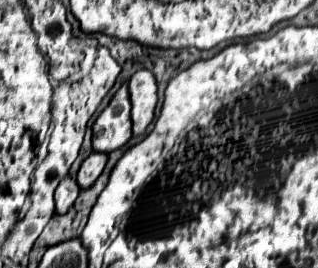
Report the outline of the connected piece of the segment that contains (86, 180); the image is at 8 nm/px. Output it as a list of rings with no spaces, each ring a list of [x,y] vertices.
[[[92,153],[88,159],[84,159],[84,163],[82,163],[82,167],[80,167],[78,175],[76,175],[76,183],[78,183],[80,191],[92,187],[92,183],[102,173],[106,161],[108,161],[108,155],[104,155],[104,153]]]

